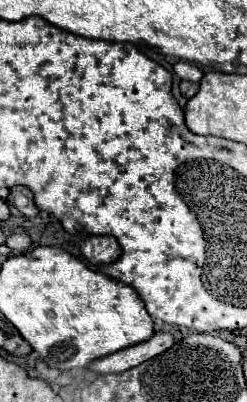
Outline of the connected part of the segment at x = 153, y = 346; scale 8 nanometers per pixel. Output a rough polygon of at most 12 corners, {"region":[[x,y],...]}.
{"region":[[170,333],[90,363],[96,373],[122,373],[174,345]]}

